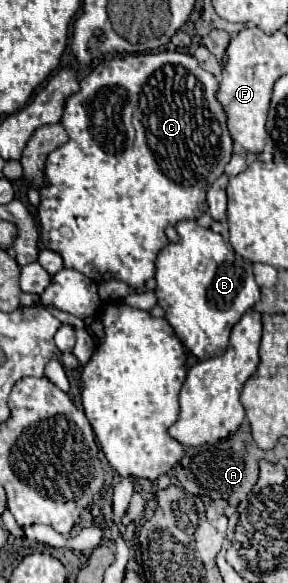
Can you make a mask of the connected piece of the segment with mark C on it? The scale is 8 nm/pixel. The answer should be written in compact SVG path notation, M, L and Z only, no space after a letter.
M146 52L146 54L124 54L114 56L112 60L106 60L98 64L86 78L80 80L80 92L70 96L66 102L66 110L62 116L62 126L68 130L70 140L54 150L46 160L46 186L40 190L40 208L38 208L38 220L40 220L40 240L44 248L54 250L62 256L66 268L74 268L88 278L94 278L96 282L106 280L122 280L130 286L144 286L146 280L154 278L156 272L156 256L162 250L162 246L168 244L166 240L166 226L174 226L180 220L192 220L200 218L208 206L206 206L206 188L224 174L224 166L230 162L232 156L232 138L228 134L226 126L226 112L222 104L216 98L216 92L220 88L220 82L200 68L194 56L182 54L182 52Z

